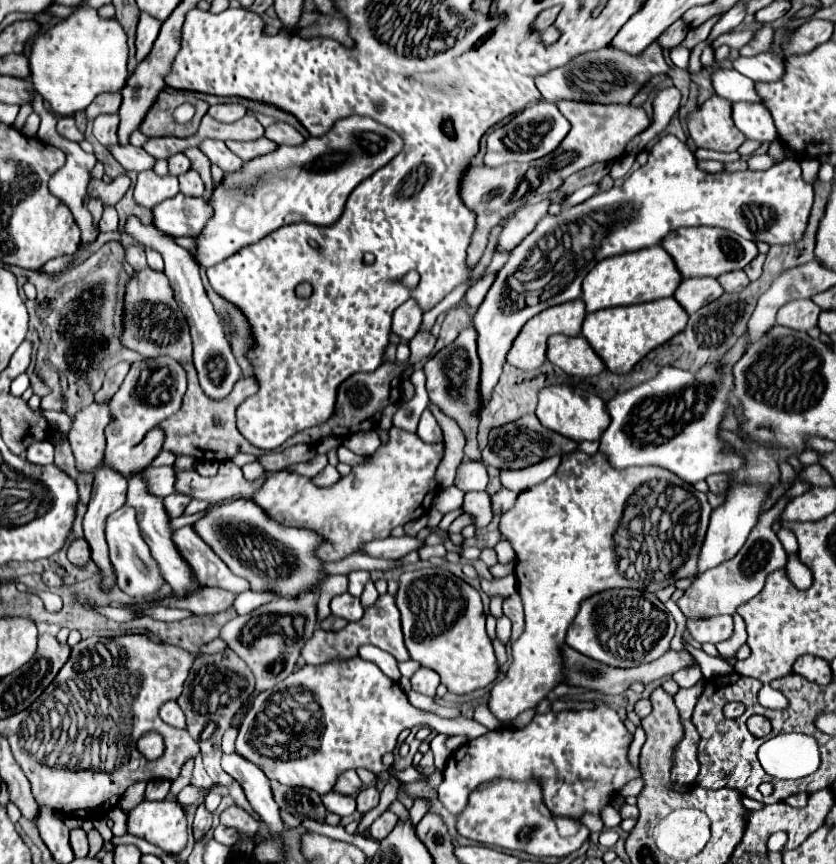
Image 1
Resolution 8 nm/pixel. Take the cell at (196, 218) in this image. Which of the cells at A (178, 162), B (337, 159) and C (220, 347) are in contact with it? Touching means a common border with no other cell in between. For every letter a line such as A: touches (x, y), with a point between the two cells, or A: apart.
A: apart
B: touches (208, 217)
C: touches (161, 230)

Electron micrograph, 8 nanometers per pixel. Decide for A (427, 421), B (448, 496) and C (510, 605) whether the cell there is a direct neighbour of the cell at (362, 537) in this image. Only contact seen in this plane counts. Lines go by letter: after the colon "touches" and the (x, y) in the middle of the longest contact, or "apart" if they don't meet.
A: touches (425, 440)
B: touches (434, 497)
C: apart

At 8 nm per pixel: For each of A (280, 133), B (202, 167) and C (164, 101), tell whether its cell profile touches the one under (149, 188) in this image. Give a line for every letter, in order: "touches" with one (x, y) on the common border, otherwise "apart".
A: apart
B: apart
C: apart

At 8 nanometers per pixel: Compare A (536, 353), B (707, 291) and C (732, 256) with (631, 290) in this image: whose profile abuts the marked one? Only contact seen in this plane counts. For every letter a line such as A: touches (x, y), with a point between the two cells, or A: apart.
A: touches (584, 304)
B: touches (677, 286)
C: touches (672, 260)

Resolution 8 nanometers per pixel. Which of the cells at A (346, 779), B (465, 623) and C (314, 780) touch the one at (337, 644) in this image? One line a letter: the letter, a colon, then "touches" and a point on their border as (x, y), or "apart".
A: apart
B: touches (401, 627)
C: touches (331, 661)

